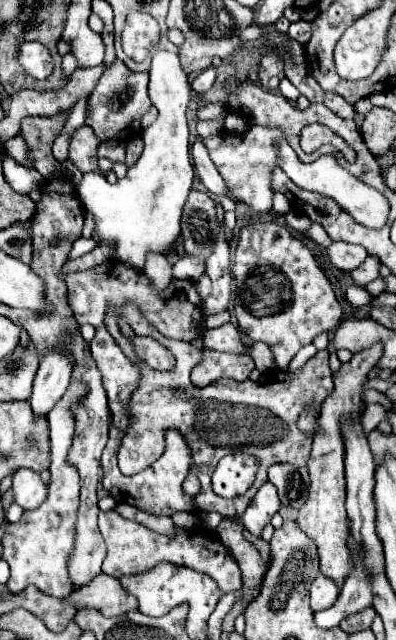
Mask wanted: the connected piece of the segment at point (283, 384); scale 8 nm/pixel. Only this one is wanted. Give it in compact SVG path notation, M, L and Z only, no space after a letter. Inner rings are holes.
M128 305L122 309L110 309L106 315L106 327L110 335L116 339L120 349L124 351L126 357L132 361L140 363L138 369L142 371L138 387L134 389L130 403L126 405L126 417L128 417L128 431L122 439L120 451L118 451L118 467L124 475L134 475L148 465L152 465L156 459L162 457L164 453L164 437L170 429L176 429L182 433L184 441L190 445L192 451L192 465L190 473L194 473L200 479L200 493L192 497L194 507L200 511L218 511L226 517L240 517L256 491L260 489L262 483L266 483L266 471L274 463L290 463L296 467L306 465L310 457L310 447L312 447L312 437L306 433L300 433L296 421L298 415L312 407L320 411L320 405L328 393L332 393L332 375L328 367L328 351L318 351L312 359L306 361L304 367L292 371L292 373L282 373L274 371L274 379L262 379L262 381L232 381L228 379L228 393L206 393L206 389L192 385L190 381L190 364L197 364L202 358L200 349L196 349L184 341L174 341L164 335L160 335L154 327L148 325L148 321L142 317L138 307ZM118 319L126 319L126 323L134 329L136 335L150 335L158 343L162 343L172 355L176 357L176 365L172 371L152 371L144 363L140 363L132 351L132 345L124 335L120 333ZM228 453L248 453L258 457L258 473L256 481L252 487L234 499L224 499L216 497L210 485L210 477L218 465L218 459L222 459Z

